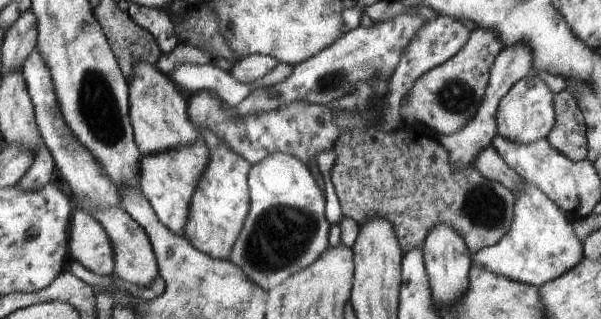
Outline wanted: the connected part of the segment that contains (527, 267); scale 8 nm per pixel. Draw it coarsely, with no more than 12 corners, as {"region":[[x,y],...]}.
{"region":[[525,180],[510,231],[472,263],[539,288],[584,245],[556,203]]}

